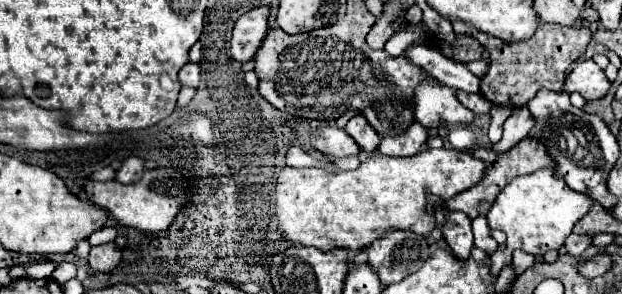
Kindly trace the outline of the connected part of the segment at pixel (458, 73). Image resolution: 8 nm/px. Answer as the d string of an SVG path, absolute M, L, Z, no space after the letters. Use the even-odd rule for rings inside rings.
M415 43L415 45L409 45L403 51L403 55L411 63L419 65L429 75L433 75L435 79L439 79L441 83L445 83L449 87L455 87L455 89L461 89L461 91L467 91L467 93L477 93L479 91L479 79L471 71L467 71L463 65L459 65L455 61L447 61L433 47Z

